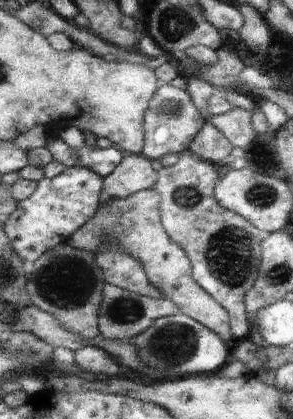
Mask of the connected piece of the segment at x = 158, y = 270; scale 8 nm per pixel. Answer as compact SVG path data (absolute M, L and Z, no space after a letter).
M155 188L143 189L124 199L107 200L98 207L92 219L75 230L68 244L94 253L104 251L107 243L121 245L124 251L129 251L143 264L150 283L177 305L179 313L206 325L211 332L218 333L223 341L231 340L233 333L229 313L194 279L190 257L175 244L162 224L161 200L162 197Z

